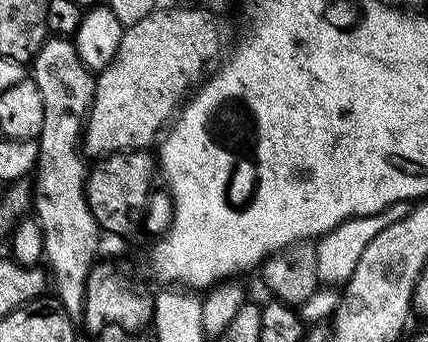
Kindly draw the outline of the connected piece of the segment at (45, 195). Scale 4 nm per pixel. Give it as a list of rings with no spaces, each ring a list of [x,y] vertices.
[[[49,36],[48,40],[42,43],[42,47],[38,51],[36,58],[30,62],[30,79],[38,87],[38,95],[42,95],[42,131],[38,138],[40,143],[40,157],[36,160],[38,170],[35,172],[36,185],[34,181],[34,216],[36,222],[42,227],[42,235],[44,236],[44,256],[43,260],[48,261],[47,268],[50,270],[50,281],[54,286],[56,285],[55,300],[58,302],[65,311],[70,315],[80,315],[84,311],[84,296],[86,295],[86,279],[88,278],[89,271],[92,270],[94,262],[97,260],[98,254],[96,252],[100,249],[100,237],[102,238],[102,230],[100,225],[94,219],[94,215],[90,211],[90,207],[86,203],[86,195],[84,194],[84,180],[88,178],[89,166],[84,165],[85,158],[82,156],[82,138],[84,135],[84,126],[92,100],[96,94],[96,77],[94,73],[86,67],[86,64],[79,58],[76,45],[71,37],[54,37]]]

